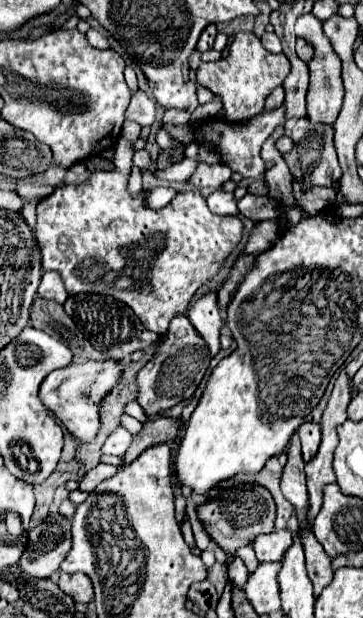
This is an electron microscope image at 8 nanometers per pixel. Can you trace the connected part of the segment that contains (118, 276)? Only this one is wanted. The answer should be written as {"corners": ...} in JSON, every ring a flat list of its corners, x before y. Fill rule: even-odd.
{"corners":[[125,121,121,137,113,149,115,171,91,173,87,181,77,185,59,185,37,205,35,237,43,253,43,271,57,271,69,295,107,293,129,305,145,329,165,335,175,315,185,315,193,295,205,287,223,267,225,259,239,245,243,223,239,217,219,217,209,211,199,191,179,193,161,209,147,207,147,191,131,195,127,181,133,168,133,143,139,139,141,125]]}

